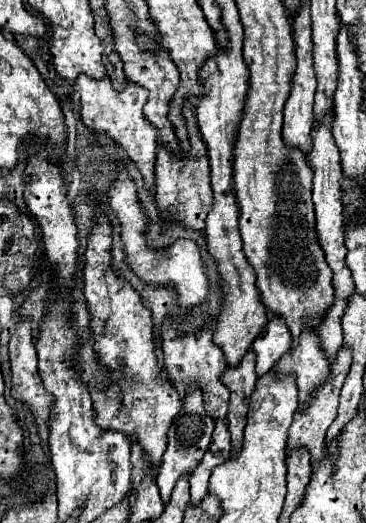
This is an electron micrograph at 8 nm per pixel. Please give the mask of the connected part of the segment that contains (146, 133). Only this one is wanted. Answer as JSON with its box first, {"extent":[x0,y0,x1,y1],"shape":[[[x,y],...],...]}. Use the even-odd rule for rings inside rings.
{"extent":[75,74,157,190],"shape":[[[81,74],[75,80],[75,88],[79,92],[81,118],[83,118],[85,126],[89,126],[91,130],[107,132],[107,136],[113,138],[127,152],[127,156],[139,166],[139,170],[145,178],[145,184],[149,186],[149,190],[153,190],[157,130],[155,130],[155,126],[151,126],[151,122],[147,122],[147,118],[143,118],[143,106],[147,102],[147,90],[143,90],[143,86],[137,86],[135,82],[127,80],[123,90],[117,92],[107,74],[101,80],[95,80],[95,78],[89,78],[87,74]]]}

